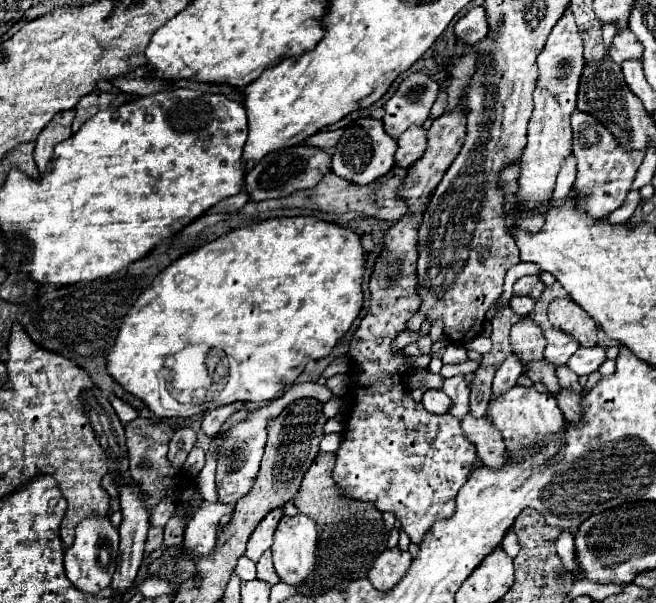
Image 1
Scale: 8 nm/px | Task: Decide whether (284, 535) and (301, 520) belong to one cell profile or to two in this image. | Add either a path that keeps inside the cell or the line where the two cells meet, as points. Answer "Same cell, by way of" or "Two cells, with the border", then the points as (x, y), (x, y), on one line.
Same cell, by way of (300, 536)

